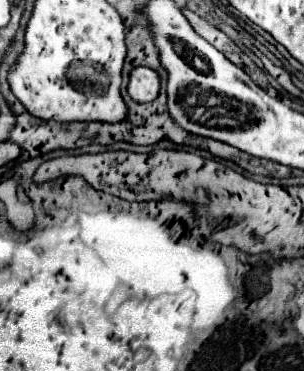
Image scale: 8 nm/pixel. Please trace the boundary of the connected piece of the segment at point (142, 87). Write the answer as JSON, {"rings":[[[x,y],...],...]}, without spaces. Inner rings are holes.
{"rings":[[[133,68],[127,92],[135,102],[153,102],[159,96],[159,76],[151,68]]]}

